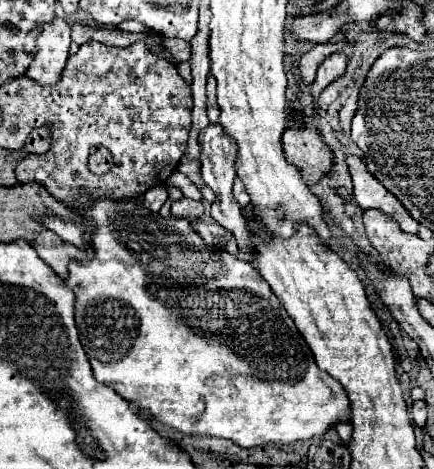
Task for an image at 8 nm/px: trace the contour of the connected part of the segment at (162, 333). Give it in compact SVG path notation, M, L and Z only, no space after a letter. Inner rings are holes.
M97 199L93 205L85 205L83 211L79 211L85 221L71 221L71 219L61 219L53 215L41 215L41 225L47 229L55 231L59 237L67 239L79 249L91 247L95 255L91 261L71 261L69 263L69 275L65 279L65 285L75 293L75 323L79 329L79 339L81 345L87 353L87 359L91 363L93 375L99 383L113 387L123 399L133 401L139 409L149 411L159 423L165 423L185 435L211 435L211 437L223 437L231 439L241 447L257 447L263 443L295 443L295 441L305 441L315 435L323 435L329 427L337 425L339 421L351 421L351 403L347 397L347 391L329 377L325 371L321 371L313 359L313 353L309 345L305 343L303 335L297 331L293 319L285 313L281 301L277 301L275 293L269 289L267 281L259 275L259 271L237 257L233 257L227 251L219 251L209 247L201 235L191 227L189 221L177 219L177 217L161 217L159 213L149 211L143 207L137 199L123 199L123 201L109 201Z

